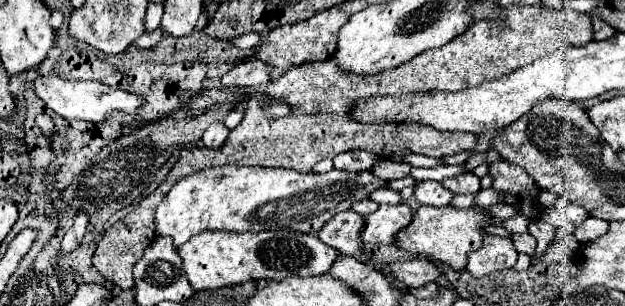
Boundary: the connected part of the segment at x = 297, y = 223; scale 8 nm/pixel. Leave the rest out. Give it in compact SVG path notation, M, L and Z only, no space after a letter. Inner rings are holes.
M219 166L219 168L207 168L203 172L197 172L193 176L187 176L179 180L165 200L157 206L155 212L155 232L157 236L171 236L173 246L179 248L185 244L191 236L201 234L205 230L225 230L225 232L263 232L263 230L297 230L297 232L309 232L317 234L319 228L331 220L337 212L349 210L355 200L365 200L369 194L381 186L387 186L385 180L375 178L371 172L343 172L343 170L331 170L327 174L301 174L293 170L281 170L281 168L245 168L245 166Z

